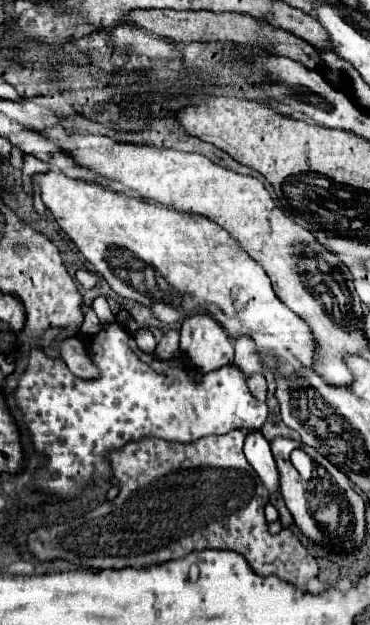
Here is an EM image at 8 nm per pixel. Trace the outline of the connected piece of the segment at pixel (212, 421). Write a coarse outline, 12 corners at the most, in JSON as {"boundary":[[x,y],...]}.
{"boundary":[[110,323],[74,377],[40,349],[16,401],[74,497],[108,449],[260,429],[266,403],[226,365],[200,383]]}

